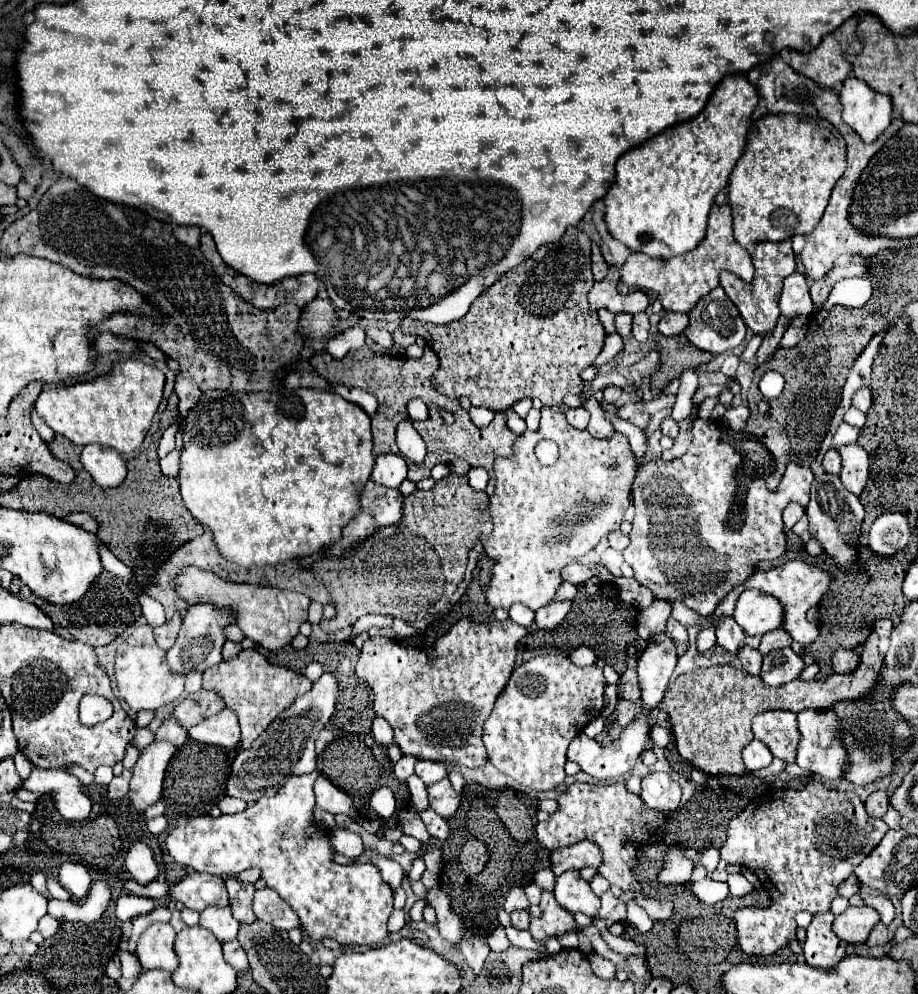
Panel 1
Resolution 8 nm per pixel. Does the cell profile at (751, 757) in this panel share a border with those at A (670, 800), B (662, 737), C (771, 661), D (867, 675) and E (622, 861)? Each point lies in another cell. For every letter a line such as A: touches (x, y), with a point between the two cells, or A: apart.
A: apart
B: apart
C: apart
D: touches (742, 755)
E: apart

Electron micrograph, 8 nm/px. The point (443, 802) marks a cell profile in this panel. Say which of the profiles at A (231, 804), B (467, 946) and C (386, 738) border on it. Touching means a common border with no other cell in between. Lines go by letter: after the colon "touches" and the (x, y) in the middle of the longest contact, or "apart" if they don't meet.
A: apart
B: apart
C: apart

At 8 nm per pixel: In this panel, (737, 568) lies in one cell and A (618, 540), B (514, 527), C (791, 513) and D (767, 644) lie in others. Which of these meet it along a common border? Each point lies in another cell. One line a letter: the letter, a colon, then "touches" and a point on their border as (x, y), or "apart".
A: touches (628, 543)
B: touches (631, 484)
C: touches (785, 508)
D: apart

